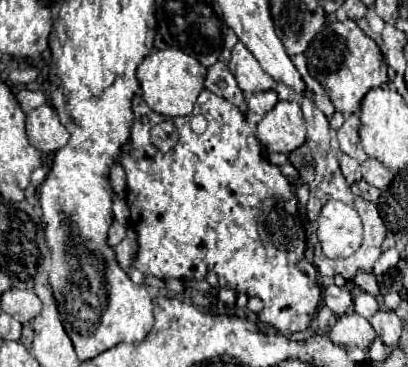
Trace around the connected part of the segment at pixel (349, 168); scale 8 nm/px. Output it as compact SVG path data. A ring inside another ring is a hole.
M340 154L338 156L338 162L340 162L340 170L342 170L342 176L348 184L352 184L356 178L358 178L358 162L346 154Z

